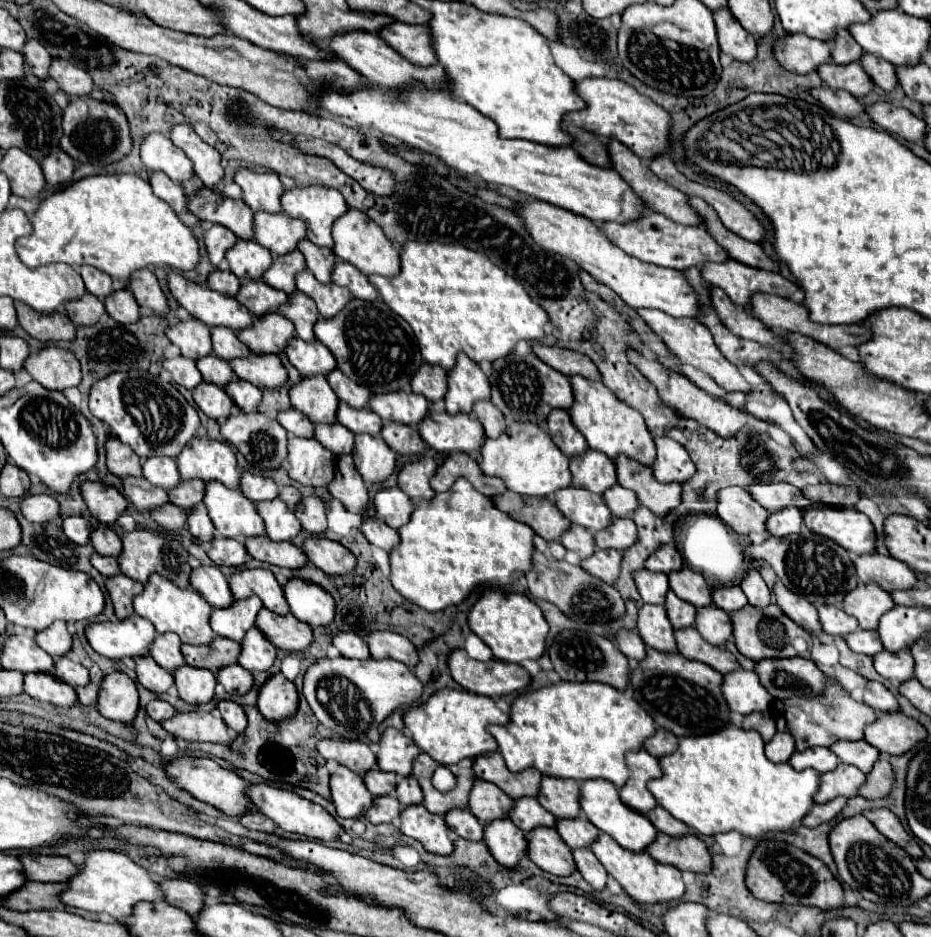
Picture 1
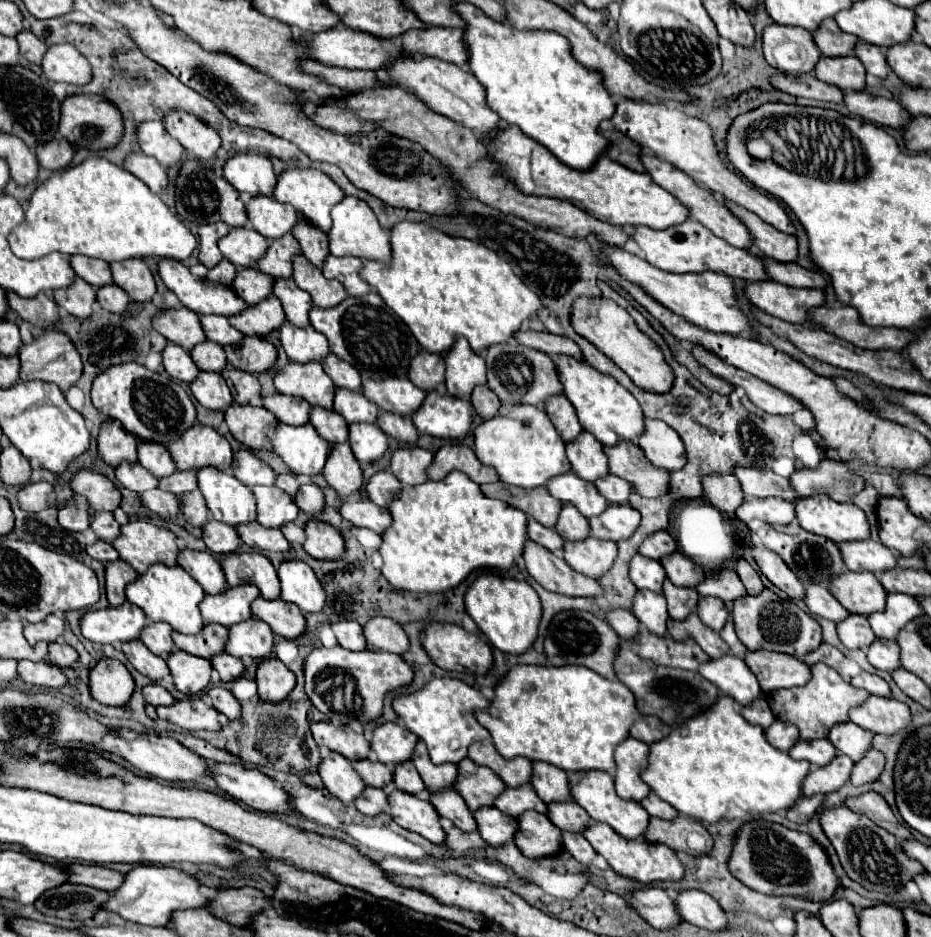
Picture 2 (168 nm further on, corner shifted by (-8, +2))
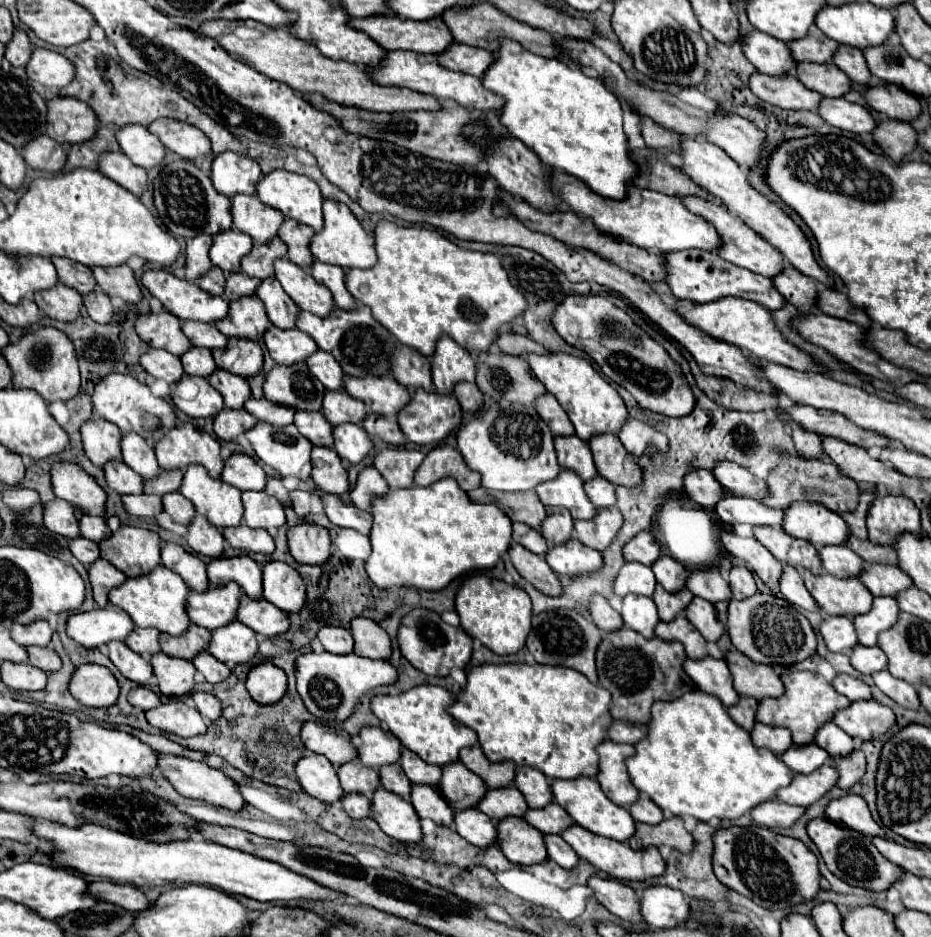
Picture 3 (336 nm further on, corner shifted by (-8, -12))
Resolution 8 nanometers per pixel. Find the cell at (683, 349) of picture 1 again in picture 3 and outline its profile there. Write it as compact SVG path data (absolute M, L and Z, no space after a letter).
M790 406L790 408L786 408L786 412L790 414L792 420L796 420L800 426L804 426L810 432L830 434L832 438L842 438L844 442L850 442L850 444L866 448L866 450L872 446L880 446L880 448L896 446L894 440L890 440L878 432L864 430L864 428L852 424L842 414L834 414L830 410L814 410L808 406L806 408L804 406Z

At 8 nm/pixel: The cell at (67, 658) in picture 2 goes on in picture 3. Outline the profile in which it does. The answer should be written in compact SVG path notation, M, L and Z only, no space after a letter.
M26 646L28 652L28 662L44 672L54 672L62 666L58 654L52 648L42 648L42 646Z

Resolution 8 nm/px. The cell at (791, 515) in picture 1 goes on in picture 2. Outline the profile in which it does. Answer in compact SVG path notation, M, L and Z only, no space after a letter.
M746 498L742 502L742 508L738 508L736 516L742 522L750 522L750 520L758 518L758 520L764 520L766 524L782 524L782 526L786 526L786 524L796 520L796 508L788 500Z

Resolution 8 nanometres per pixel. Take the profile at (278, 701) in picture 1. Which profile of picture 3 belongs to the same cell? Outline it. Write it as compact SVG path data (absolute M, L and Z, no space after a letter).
M272 662L256 664L248 672L246 690L258 704L278 702L286 694L286 674Z

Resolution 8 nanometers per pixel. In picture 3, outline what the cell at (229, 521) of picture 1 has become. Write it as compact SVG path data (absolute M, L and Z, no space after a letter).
M192 464L184 470L180 494L184 494L194 504L196 512L206 516L216 528L242 524L242 492L220 478L212 478L200 464Z

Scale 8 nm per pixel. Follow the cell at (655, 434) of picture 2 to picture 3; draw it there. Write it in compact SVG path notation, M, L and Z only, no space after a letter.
M628 418L624 422L624 426L618 432L618 438L624 444L624 448L634 456L642 456L648 446L654 446L660 452L666 452L668 446L666 436L662 432L636 418Z

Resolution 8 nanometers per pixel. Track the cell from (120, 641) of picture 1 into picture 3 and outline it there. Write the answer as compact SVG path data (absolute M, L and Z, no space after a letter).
M114 604L70 614L66 622L66 634L84 648L96 648L112 640L124 640L132 628L134 622L130 622L130 616Z

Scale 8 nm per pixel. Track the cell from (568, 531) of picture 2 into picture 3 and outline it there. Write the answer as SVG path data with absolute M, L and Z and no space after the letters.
M546 506L546 518L542 520L540 532L546 538L548 546L558 546L572 536L574 520L570 512L562 506Z

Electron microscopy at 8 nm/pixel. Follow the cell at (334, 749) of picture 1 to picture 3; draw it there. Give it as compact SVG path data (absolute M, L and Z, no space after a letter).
M304 722L302 724L302 742L308 750L326 756L334 766L340 766L340 762L356 760L356 748L354 744L340 736L340 732L330 732L332 728L326 728L320 722Z

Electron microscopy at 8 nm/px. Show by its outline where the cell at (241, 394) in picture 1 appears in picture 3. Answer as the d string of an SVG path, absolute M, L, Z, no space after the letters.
M216 368L208 376L208 382L222 394L226 408L242 408L246 398L252 396L246 378L228 374L226 370L220 370L220 368Z

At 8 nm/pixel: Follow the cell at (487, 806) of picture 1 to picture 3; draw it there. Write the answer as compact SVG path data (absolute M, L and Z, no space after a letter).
M450 762L450 766L442 766L438 790L452 810L466 810L474 808L486 794L486 784L482 778L462 766L462 762Z

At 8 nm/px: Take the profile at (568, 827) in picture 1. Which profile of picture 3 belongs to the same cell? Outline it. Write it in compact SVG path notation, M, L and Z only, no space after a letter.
M550 802L548 806L544 808L528 808L522 816L530 826L538 828L540 832L544 834L560 834L564 828L572 826L572 818L556 804L556 802Z

